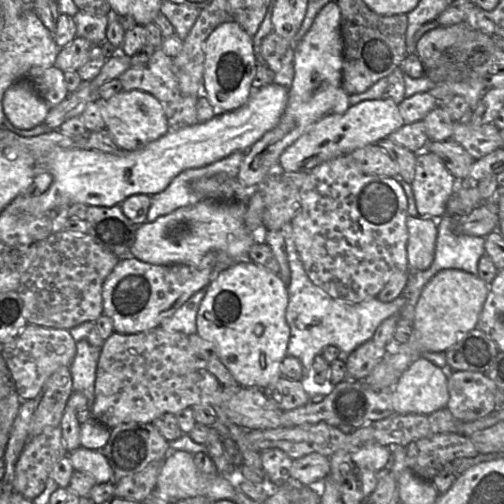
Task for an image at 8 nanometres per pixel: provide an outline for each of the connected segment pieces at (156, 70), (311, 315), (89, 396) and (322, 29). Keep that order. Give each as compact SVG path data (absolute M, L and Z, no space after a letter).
M156 48L145 67L134 68L131 66L118 79L122 84L122 91L141 90L154 96L164 109L170 129L178 129L199 122L196 110L198 97L182 93L173 72L173 58L165 54L161 48Z
M291 223L284 224L280 231L282 232L284 237L288 263L291 272L290 282L287 286L288 305L286 308L286 322L290 328L290 339L287 348L287 356L293 356L300 360L303 369L301 382L307 394L311 397L312 402L312 397L317 394L319 387L318 384L313 381L314 372L312 366L315 356L321 354L323 349L329 345L338 347L341 350L342 354L344 354L345 356L349 355L358 346L372 339L380 323L394 314L399 314L400 319L412 323L415 315L415 307L420 298L422 290L434 276L425 276L430 274L425 270L410 271L410 277L406 284L406 287L404 288L404 291L400 296L398 296L391 302L382 302L377 297L359 303L336 300L329 296L322 289L317 287L315 284L313 284L309 279L296 250Z
M86 339L76 342L76 354L70 366L72 389L85 396L88 409L94 403L96 369L101 348L90 345Z
M336 1L327 3L298 43L294 51L294 80L289 88L288 101L279 123L266 132L245 153L237 181L242 201L254 189L268 170L279 163L283 151L292 145L312 124L332 111L338 89L342 87L343 38L341 14Z

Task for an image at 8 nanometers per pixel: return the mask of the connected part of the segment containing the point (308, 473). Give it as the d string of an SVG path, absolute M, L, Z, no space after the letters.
M311 453L293 460L290 470L291 481L305 486L323 480L330 473L329 457L319 453Z

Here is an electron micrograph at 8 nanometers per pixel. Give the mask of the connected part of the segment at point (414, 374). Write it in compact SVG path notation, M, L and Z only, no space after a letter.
M420 357L400 376L392 388L392 403L397 414L431 414L447 407L447 373Z

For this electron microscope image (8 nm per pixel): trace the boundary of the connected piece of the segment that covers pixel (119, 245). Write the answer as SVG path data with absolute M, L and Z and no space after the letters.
M89 205L86 221L87 234L102 248L119 258L134 257L130 255L130 248L139 225L124 215L120 205L111 207Z

